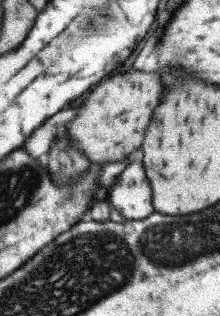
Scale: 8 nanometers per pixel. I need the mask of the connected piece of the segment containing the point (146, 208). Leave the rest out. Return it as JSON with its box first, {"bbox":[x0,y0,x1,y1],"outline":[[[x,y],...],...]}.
{"bbox":[104,155,153,220],"outline":[[[137,155],[115,178],[104,198],[126,220],[140,220],[153,214],[151,190],[144,178],[144,167]]]}

